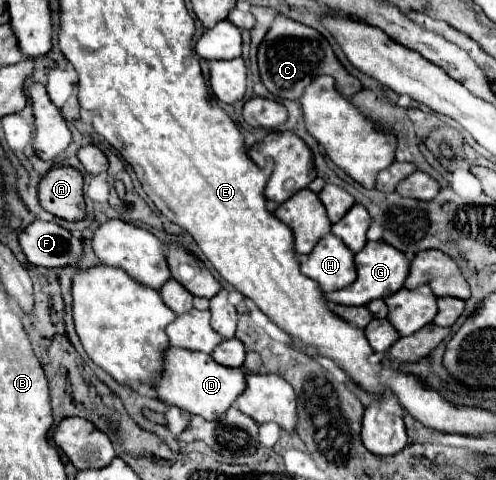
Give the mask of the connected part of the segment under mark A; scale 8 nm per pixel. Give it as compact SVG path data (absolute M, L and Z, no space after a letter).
M52 167L38 185L40 205L66 221L82 221L86 215L82 197L82 173L74 167Z

